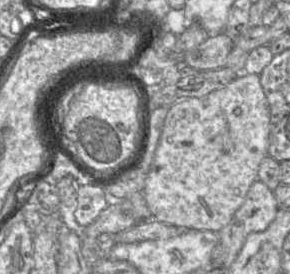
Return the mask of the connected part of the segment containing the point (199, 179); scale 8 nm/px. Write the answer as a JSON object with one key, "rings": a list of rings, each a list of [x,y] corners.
{"rings":[[[239,74],[238,77],[206,96],[200,98],[185,98],[169,107],[161,137],[154,154],[150,171],[147,174],[145,187],[142,191],[152,218],[178,229],[219,232],[231,221],[237,210],[243,205],[251,185],[258,179],[258,170],[261,161],[268,155],[270,134],[269,103],[260,82],[260,75]]]}

